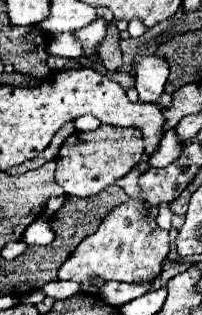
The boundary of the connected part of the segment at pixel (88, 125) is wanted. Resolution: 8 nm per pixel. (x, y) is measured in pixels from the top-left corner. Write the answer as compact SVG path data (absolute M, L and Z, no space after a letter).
M82 115L82 117L74 119L74 125L78 131L94 131L100 127L100 121L94 115Z

